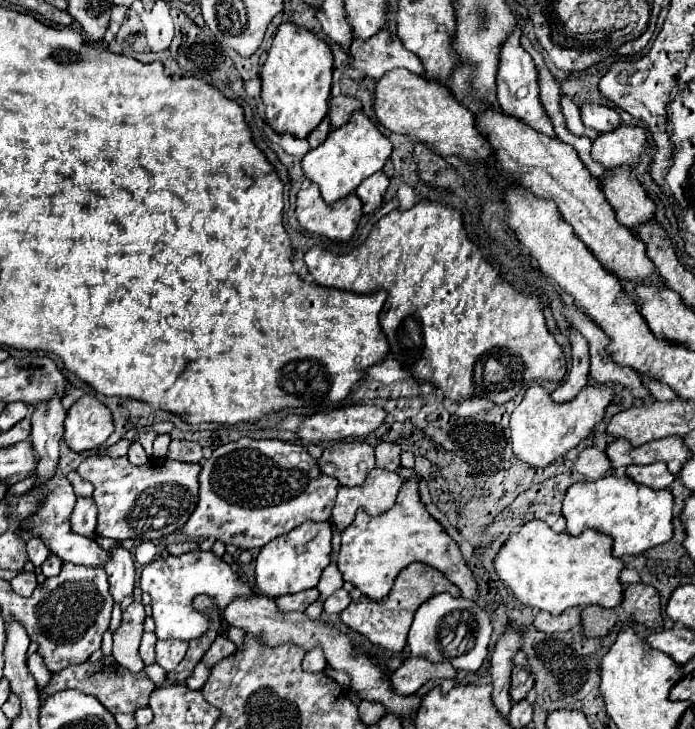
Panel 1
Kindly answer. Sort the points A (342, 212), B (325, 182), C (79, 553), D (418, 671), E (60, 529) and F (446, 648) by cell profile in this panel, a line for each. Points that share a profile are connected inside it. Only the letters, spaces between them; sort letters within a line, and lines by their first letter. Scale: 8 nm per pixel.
A
B
C E
D
F

